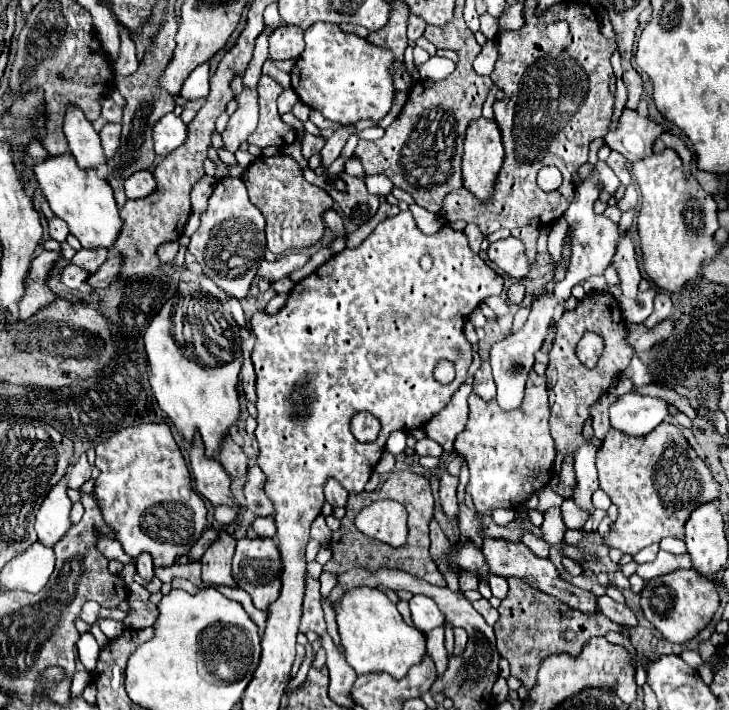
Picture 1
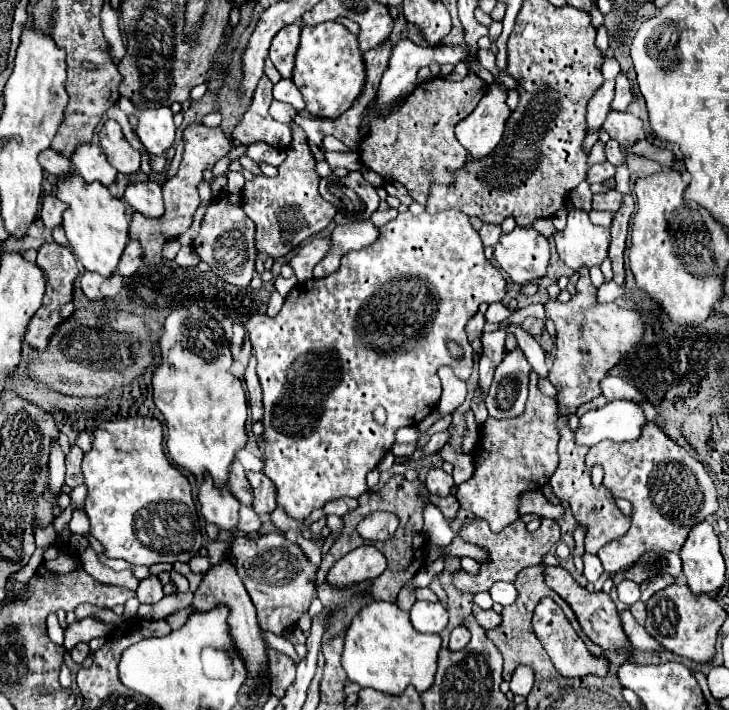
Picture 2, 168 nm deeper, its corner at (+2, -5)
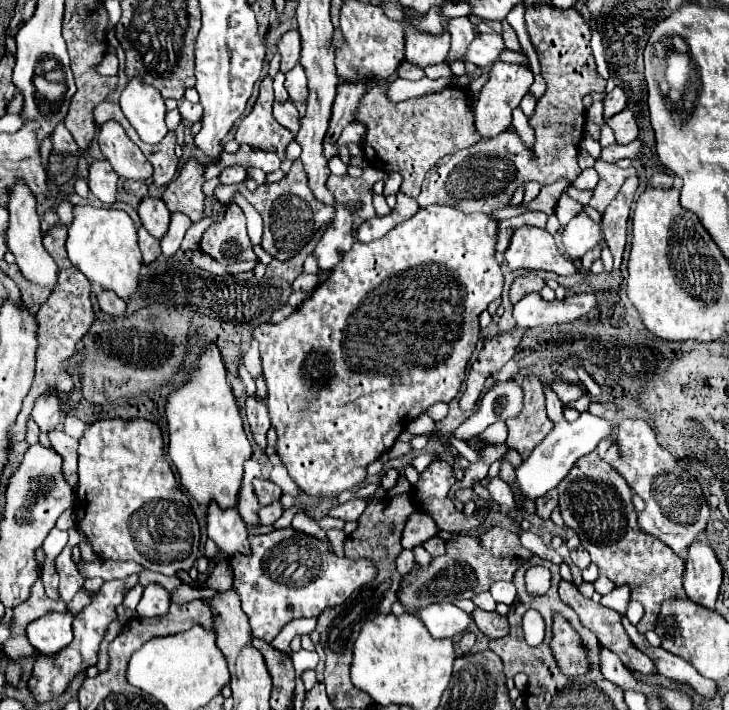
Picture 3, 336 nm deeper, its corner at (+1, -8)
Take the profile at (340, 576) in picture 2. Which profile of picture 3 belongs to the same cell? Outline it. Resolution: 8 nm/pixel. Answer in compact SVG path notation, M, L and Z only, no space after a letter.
M293 528L273 530L263 536L249 536L251 554L235 554L229 562L233 568L233 588L241 596L241 604L245 614L249 616L249 624L255 638L271 642L285 624L297 618L319 616L323 608L343 604L355 590L373 582L377 578L377 566L371 560L349 560L339 558L327 550L327 542L319 542L313 536L305 536L303 532L295 532Z

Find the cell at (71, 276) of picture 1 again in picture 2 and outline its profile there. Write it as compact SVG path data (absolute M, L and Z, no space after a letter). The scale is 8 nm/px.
M84 273L82 275L82 281L80 281L80 287L82 287L82 291L84 291L84 295L88 297L88 299L94 299L94 301L102 301L104 299L104 295L100 293L100 285L102 285L102 281L104 281L104 277L100 277L98 273Z

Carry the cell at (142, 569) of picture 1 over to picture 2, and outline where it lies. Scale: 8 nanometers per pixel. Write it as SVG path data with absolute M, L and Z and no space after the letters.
M156 575L142 579L138 585L138 591L136 591L136 597L140 599L140 603L158 603L164 597L160 579Z

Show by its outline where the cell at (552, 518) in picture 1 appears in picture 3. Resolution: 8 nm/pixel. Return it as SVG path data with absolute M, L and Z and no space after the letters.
M493 526L491 530L473 536L473 534L453 534L453 540L447 542L447 554L433 560L429 568L415 568L403 578L399 602L407 608L421 608L433 602L453 602L463 598L473 598L479 592L487 592L489 586L497 580L511 582L515 570L529 560L533 552L525 550L519 544L519 536L511 530Z

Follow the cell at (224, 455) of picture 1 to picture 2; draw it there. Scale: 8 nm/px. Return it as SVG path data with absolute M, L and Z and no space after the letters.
M238 461L232 463L228 489L230 489L230 493L232 493L242 505L252 505L252 487L250 487L250 483L248 483L248 479L246 479L244 467L242 467Z

